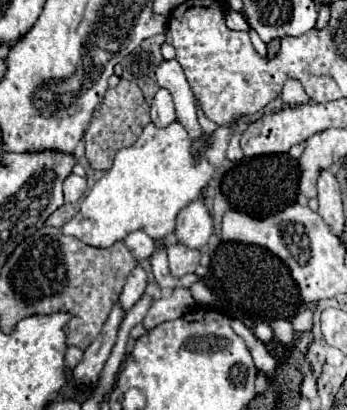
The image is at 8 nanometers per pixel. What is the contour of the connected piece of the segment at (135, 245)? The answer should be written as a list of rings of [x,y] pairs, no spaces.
[[[130,232],[126,238],[124,238],[124,244],[128,246],[128,250],[134,254],[134,258],[138,260],[144,260],[144,258],[150,258],[152,252],[156,250],[156,244],[154,240],[144,234],[144,232]]]

